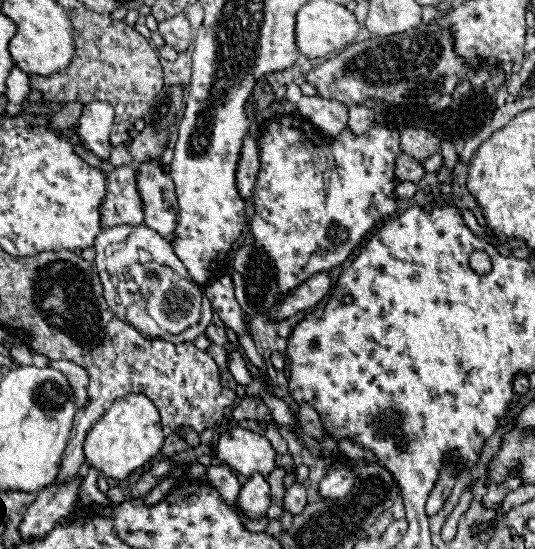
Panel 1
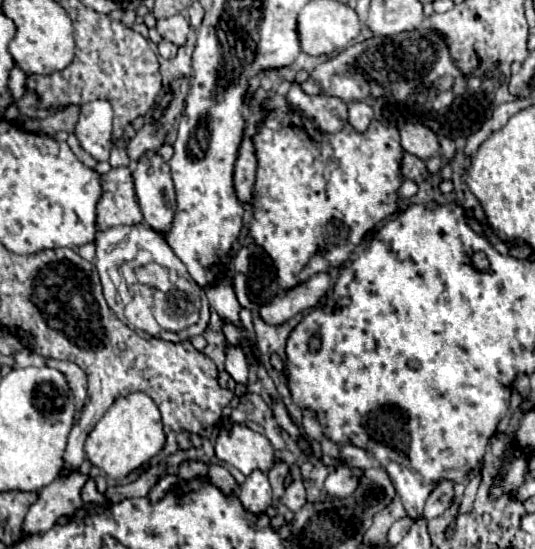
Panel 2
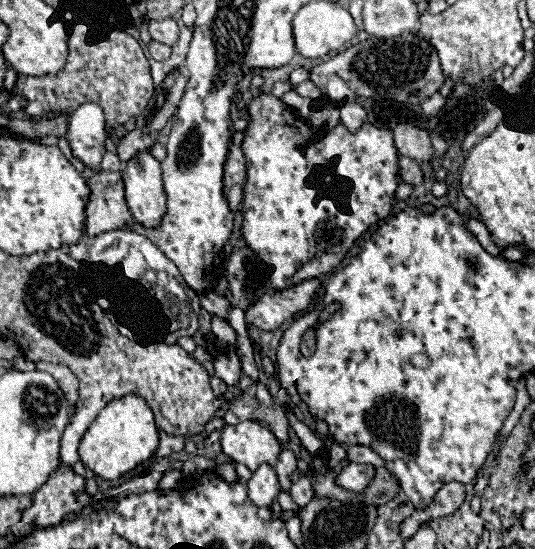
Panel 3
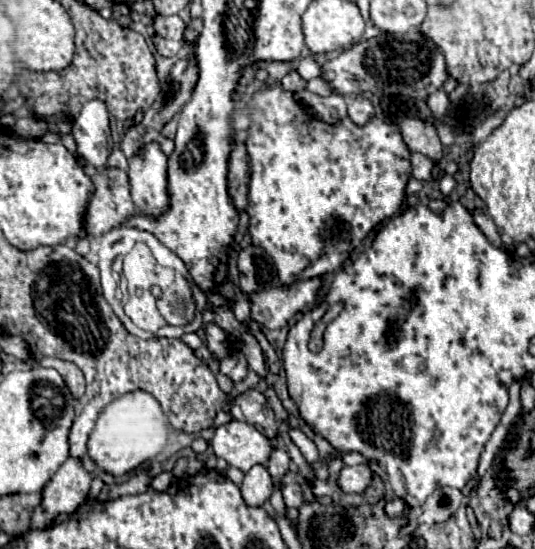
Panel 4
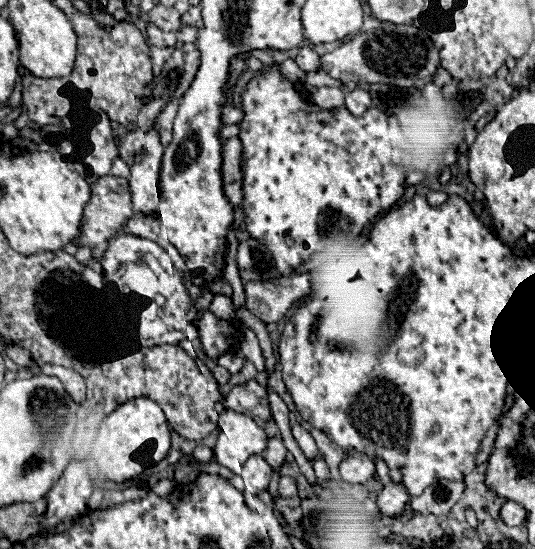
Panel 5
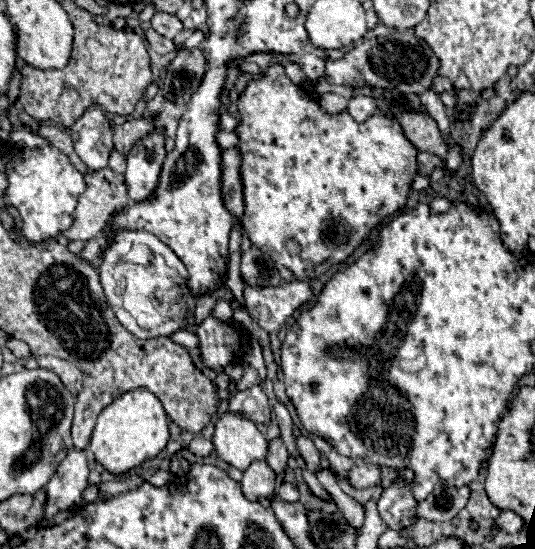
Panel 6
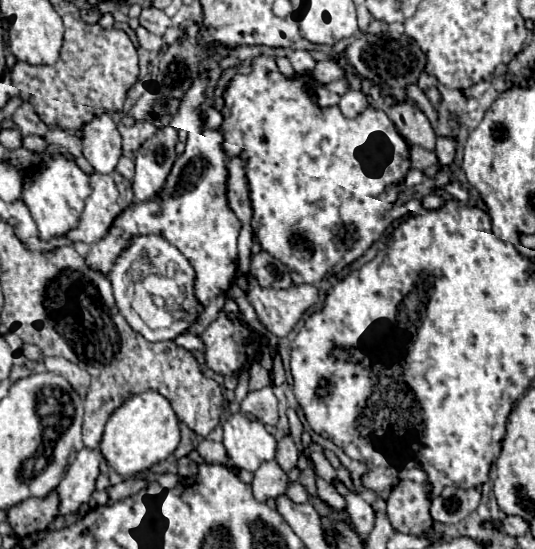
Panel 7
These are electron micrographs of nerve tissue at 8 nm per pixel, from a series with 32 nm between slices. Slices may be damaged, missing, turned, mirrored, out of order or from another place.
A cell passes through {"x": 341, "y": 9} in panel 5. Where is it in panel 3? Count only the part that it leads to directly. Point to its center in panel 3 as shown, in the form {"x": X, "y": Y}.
{"x": 321, "y": 27}

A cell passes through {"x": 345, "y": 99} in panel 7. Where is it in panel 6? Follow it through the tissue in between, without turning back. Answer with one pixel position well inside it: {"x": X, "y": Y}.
{"x": 361, "y": 108}

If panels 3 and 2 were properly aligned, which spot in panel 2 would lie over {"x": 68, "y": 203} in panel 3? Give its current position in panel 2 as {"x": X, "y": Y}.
{"x": 75, "y": 200}

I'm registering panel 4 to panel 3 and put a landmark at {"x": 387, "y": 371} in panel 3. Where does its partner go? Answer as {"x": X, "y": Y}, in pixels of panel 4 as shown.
{"x": 380, "y": 374}

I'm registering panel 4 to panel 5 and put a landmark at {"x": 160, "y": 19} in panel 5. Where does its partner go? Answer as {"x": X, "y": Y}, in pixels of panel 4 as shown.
{"x": 163, "y": 27}

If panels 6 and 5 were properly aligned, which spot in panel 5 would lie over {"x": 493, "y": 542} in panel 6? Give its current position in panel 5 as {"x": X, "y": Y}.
{"x": 490, "y": 534}

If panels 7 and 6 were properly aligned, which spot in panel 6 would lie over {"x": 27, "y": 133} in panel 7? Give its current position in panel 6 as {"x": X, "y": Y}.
{"x": 17, "y": 130}

